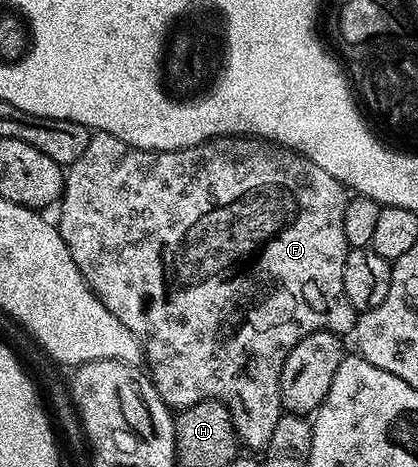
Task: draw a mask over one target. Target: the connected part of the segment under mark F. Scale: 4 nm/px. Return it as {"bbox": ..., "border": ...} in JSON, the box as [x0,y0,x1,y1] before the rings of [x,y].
{"bbox":[55,132,359,451],"border":[[[94,132],[90,136],[87,147],[83,150],[83,155],[79,155],[79,159],[75,159],[75,163],[71,163],[67,167],[67,172],[65,173],[65,192],[61,194],[59,202],[61,218],[56,218],[55,224],[57,230],[61,232],[63,243],[67,243],[67,251],[71,251],[71,259],[75,259],[75,267],[84,275],[85,281],[90,289],[104,303],[107,311],[111,311],[111,315],[115,315],[115,319],[119,319],[119,323],[127,326],[137,336],[138,340],[141,341],[143,357],[147,365],[149,361],[147,369],[151,374],[153,386],[157,388],[157,393],[165,401],[165,404],[174,410],[180,411],[200,401],[221,401],[229,409],[233,426],[237,432],[238,442],[244,448],[245,445],[249,448],[246,450],[264,451],[271,443],[271,435],[275,435],[275,423],[279,423],[279,419],[283,415],[281,408],[281,372],[283,371],[283,363],[287,359],[289,352],[304,337],[311,335],[315,331],[326,329],[338,335],[349,335],[353,332],[353,326],[357,324],[359,313],[353,308],[353,305],[348,301],[348,297],[344,293],[344,263],[349,255],[350,247],[347,239],[343,235],[343,215],[345,214],[345,208],[348,202],[349,197],[347,196],[345,186],[341,182],[336,181],[331,175],[327,175],[327,171],[323,171],[323,167],[311,163],[311,159],[301,156],[300,153],[294,153],[292,149],[285,149],[281,145],[274,145],[272,141],[262,141],[259,137],[247,137],[244,135],[215,137],[211,141],[204,141],[202,145],[192,145],[186,149],[172,149],[171,151],[154,153],[131,147],[127,143],[123,143],[123,139],[115,139],[115,135],[111,135],[110,133]]]}

